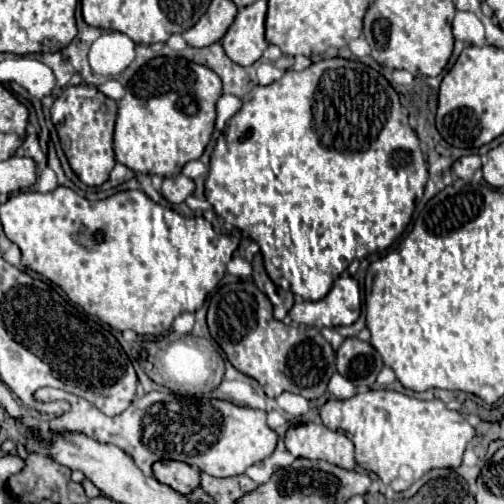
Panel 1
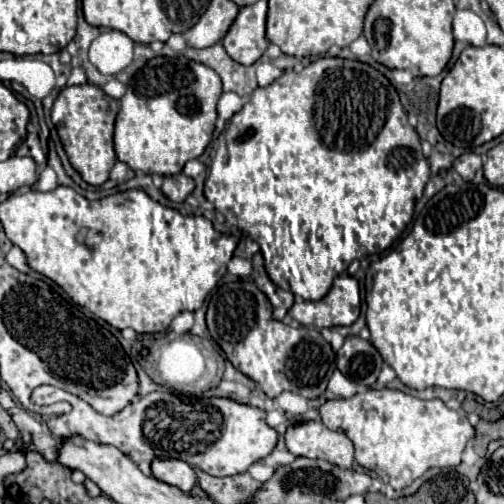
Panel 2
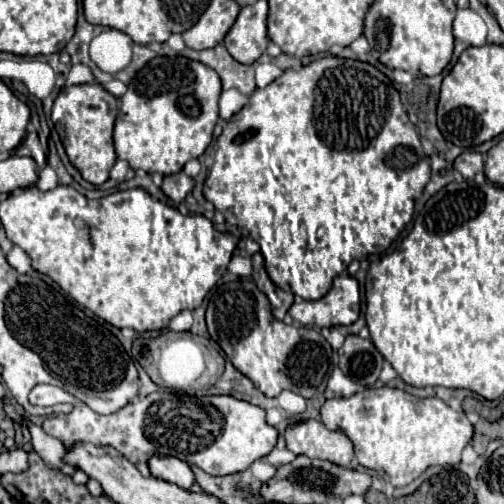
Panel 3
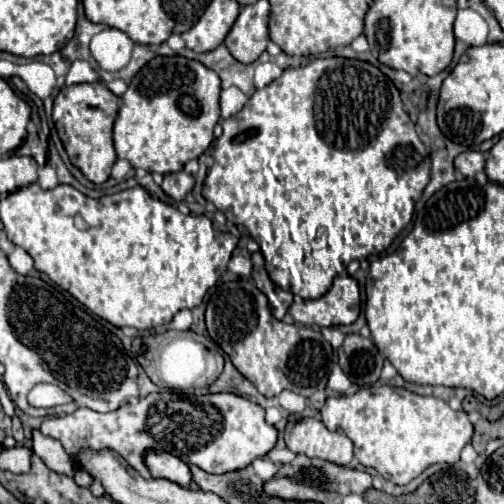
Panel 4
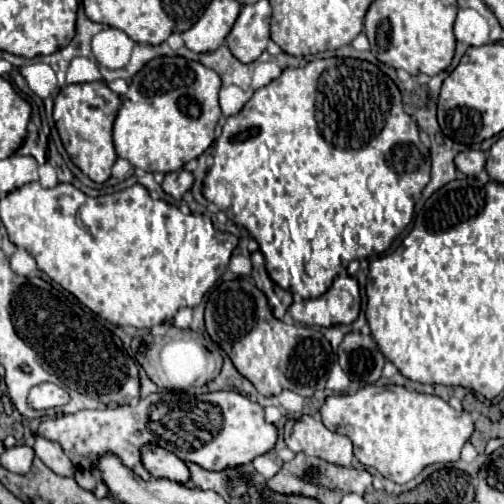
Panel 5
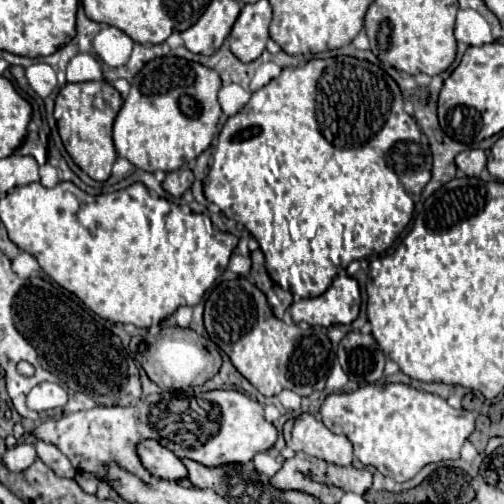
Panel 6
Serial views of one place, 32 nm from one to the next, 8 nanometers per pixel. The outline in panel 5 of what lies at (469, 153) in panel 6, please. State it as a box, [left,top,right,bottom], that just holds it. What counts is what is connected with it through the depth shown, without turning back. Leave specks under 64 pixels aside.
[456,150,486,176]

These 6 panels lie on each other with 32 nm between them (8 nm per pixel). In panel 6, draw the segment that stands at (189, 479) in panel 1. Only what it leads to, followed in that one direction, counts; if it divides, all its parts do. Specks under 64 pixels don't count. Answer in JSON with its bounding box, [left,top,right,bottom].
[138,440,188,480]

